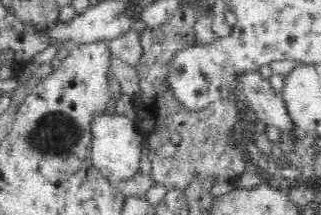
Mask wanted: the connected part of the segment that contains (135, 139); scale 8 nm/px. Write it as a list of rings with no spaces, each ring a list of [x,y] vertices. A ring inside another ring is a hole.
[[[106,107],[100,112],[94,112],[90,118],[91,161],[99,170],[101,180],[114,185],[132,177],[138,171],[141,141],[145,139],[145,135],[135,120],[130,120],[116,111],[110,114],[105,109]]]

